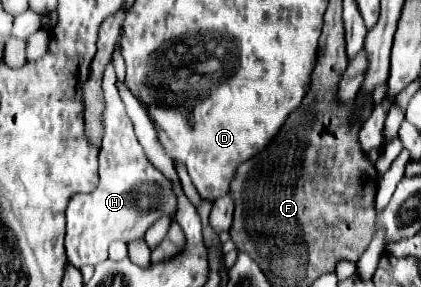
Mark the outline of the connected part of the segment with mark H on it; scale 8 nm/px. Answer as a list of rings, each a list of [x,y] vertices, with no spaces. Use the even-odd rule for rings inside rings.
[[[113,63],[107,65],[103,75],[105,110],[103,113],[104,136],[99,152],[99,185],[91,193],[75,193],[69,199],[67,217],[67,237],[65,249],[67,259],[77,269],[83,265],[97,265],[107,259],[107,249],[113,241],[133,241],[143,239],[145,231],[163,215],[175,213],[175,195],[171,183],[157,171],[143,153],[137,141],[133,123],[127,117],[125,105],[115,87]]]

